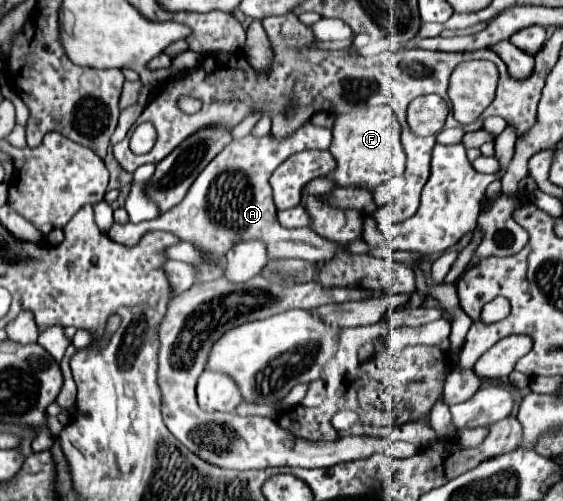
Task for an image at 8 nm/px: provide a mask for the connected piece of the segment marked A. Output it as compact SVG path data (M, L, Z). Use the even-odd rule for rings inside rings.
M311 122L303 124L289 138L277 140L273 136L245 136L241 140L229 142L211 162L209 166L195 178L187 196L171 210L161 214L155 220L147 220L141 224L113 224L109 230L111 240L135 246L139 240L153 230L163 230L175 234L181 242L191 242L205 256L203 262L195 266L195 282L211 282L223 276L223 258L225 254L241 240L261 240L267 248L269 258L301 258L309 262L321 262L335 256L339 250L337 244L327 242L317 236L311 228L307 230L289 230L277 222L277 210L271 196L269 176L275 168L287 160L295 152L303 150L327 150L331 144L331 130L313 126Z

